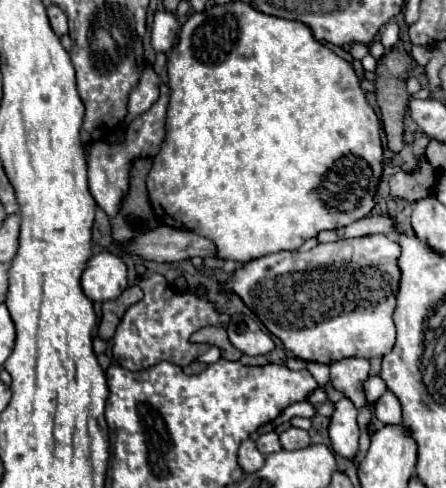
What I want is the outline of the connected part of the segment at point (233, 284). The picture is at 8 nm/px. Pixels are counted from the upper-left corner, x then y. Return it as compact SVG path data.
M384 234L318 244L308 252L276 252L250 260L242 268L234 270L230 278L220 284L220 292L230 290L240 296L240 300L260 318L260 322L300 360L320 364L330 364L350 356L370 360L374 356L386 356L396 340L392 314L400 282L400 270L396 266L398 256L400 246Z

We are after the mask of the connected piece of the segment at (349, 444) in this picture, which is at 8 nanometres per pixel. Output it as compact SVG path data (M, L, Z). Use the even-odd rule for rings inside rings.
M342 398L336 402L336 410L330 420L330 440L332 440L332 450L336 456L354 460L358 454L358 422L356 422L358 410L354 408L350 398Z

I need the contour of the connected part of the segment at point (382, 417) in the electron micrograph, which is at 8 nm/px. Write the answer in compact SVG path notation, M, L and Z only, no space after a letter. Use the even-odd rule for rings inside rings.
M386 392L374 406L374 414L382 424L400 424L402 408L392 392Z

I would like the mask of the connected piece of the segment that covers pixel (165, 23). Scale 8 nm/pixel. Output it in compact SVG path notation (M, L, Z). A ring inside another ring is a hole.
M156 12L152 22L152 48L156 52L170 52L176 40L178 22L172 12Z

